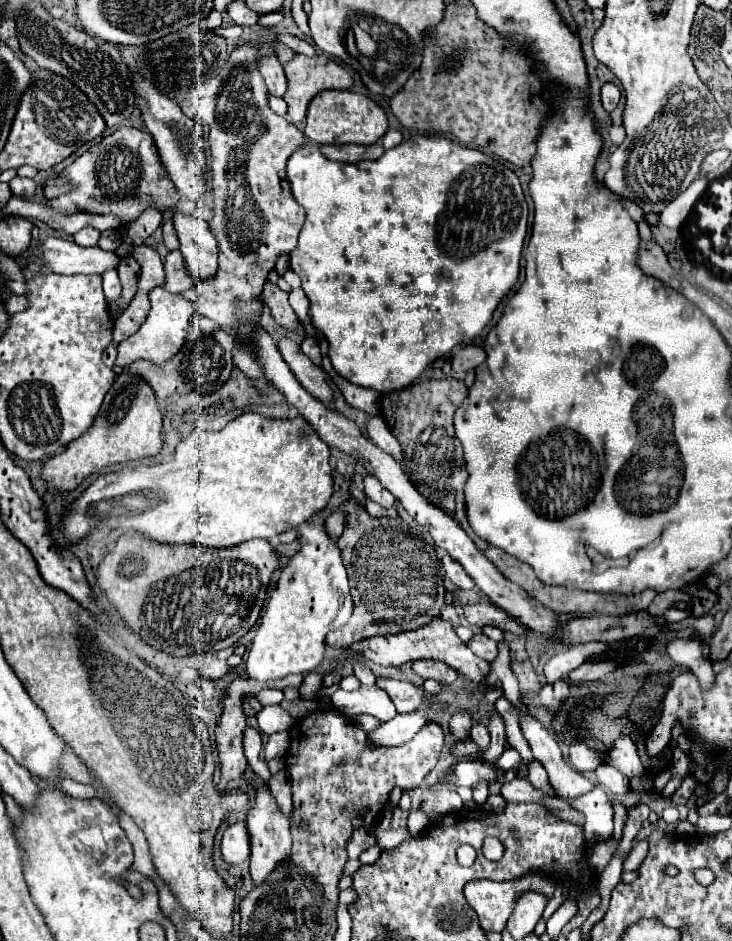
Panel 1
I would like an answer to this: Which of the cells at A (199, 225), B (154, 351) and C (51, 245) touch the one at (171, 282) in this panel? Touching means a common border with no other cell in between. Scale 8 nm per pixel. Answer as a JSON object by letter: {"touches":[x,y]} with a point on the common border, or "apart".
{"A":{"touches":[185,266]},"B":{"touches":[171,292]},"C":"apart"}

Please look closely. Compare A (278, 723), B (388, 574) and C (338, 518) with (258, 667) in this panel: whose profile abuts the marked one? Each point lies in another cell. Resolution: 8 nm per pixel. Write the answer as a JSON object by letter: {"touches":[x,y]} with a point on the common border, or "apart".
{"A":"apart","B":{"touches":[347,576]},"C":{"touches":[328,531]}}

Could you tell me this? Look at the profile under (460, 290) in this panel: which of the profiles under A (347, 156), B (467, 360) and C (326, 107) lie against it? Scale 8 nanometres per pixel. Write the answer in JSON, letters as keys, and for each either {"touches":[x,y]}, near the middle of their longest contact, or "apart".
{"A":{"touches":[348,162]},"B":{"touches":[466,345]},"C":{"touches":[314,142]}}

